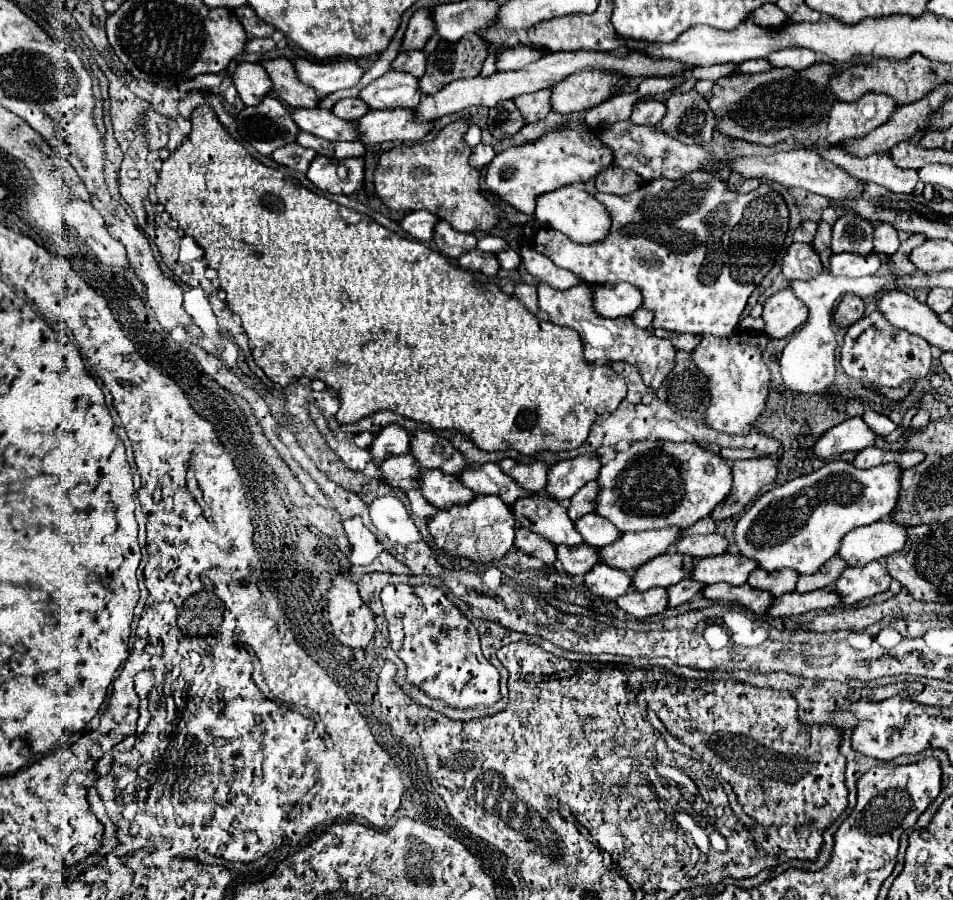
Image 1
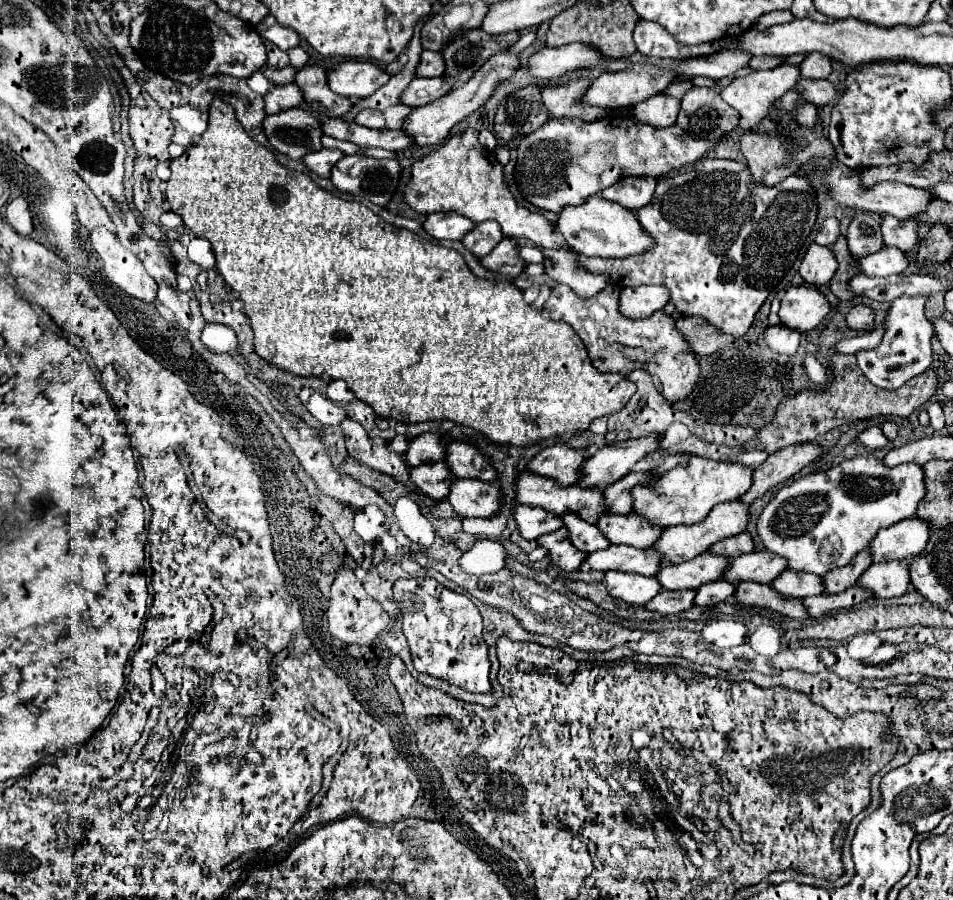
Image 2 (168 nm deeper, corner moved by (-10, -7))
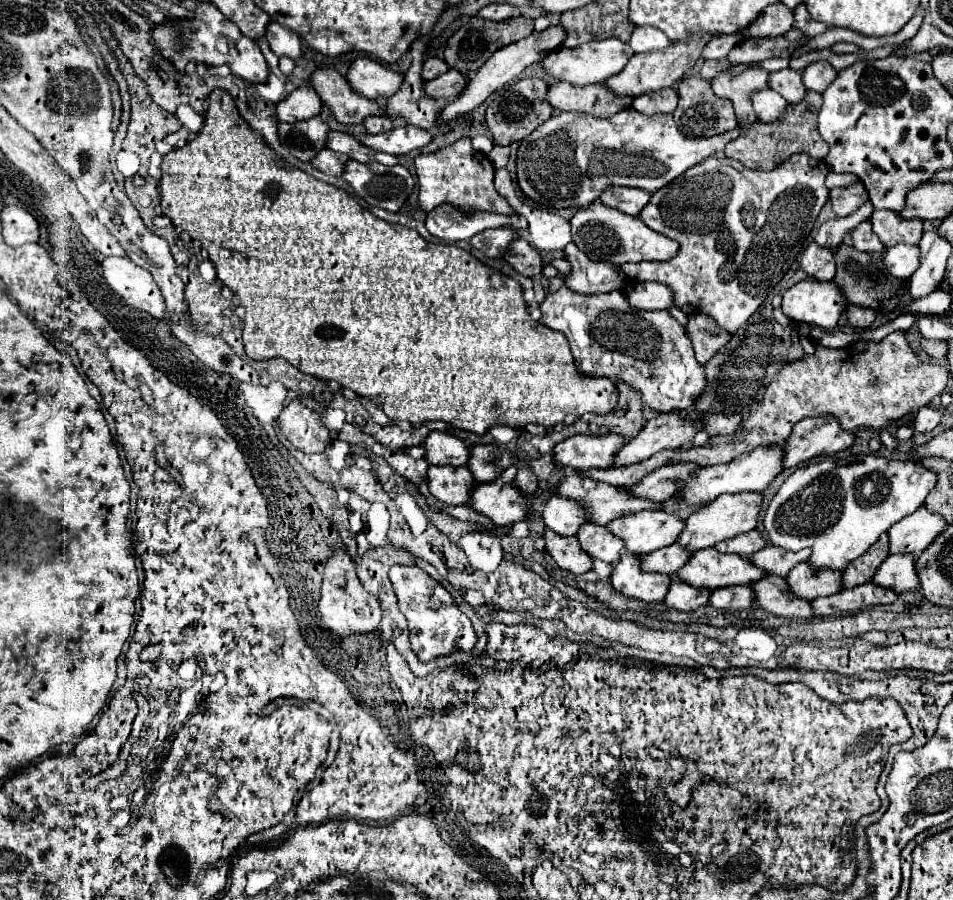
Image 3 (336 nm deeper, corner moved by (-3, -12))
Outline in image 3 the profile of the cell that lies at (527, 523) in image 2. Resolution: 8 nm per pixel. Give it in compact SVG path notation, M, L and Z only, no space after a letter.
M553 495L545 505L543 521L559 535L575 535L583 523L587 523L587 509L577 499Z

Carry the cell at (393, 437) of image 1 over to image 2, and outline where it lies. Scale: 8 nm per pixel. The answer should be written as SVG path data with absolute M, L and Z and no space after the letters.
M426 432L408 442L408 450L404 454L406 466L414 468L426 462L438 462L444 458L444 446L436 432Z

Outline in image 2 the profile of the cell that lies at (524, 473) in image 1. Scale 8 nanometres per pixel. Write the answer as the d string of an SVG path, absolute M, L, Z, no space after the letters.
M554 444L528 462L528 472L552 478L558 486L572 486L578 480L578 466L584 462L588 450L574 450L566 444Z

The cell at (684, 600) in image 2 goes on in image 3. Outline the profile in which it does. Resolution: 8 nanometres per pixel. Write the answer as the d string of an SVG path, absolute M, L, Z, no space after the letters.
M675 579L669 587L669 593L663 603L677 611L695 611L709 603L711 593L713 593L711 589L697 589L681 579Z

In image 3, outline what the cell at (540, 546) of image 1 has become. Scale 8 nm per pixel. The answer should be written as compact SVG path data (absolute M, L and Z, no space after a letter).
M545 529L545 551L555 559L555 563L561 569L567 569L575 575L587 573L593 565L593 559L581 549L577 537L563 537L559 533L553 533L551 529Z

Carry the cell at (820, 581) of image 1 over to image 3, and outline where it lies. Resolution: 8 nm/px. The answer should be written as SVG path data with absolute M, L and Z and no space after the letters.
M883 533L877 539L877 545L869 549L869 553L863 553L861 557L857 557L857 561L853 561L853 565L849 565L849 569L843 571L843 587L849 589L871 581L873 573L885 561L887 555L889 555L889 535Z

